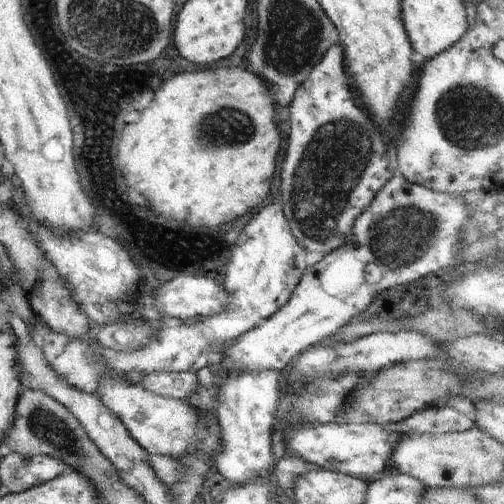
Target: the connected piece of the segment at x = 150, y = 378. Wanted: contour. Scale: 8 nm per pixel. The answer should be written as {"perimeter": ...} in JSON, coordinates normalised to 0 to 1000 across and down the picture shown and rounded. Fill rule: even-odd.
{"perimeter":[[[306,738],[296,740],[276,758],[294,778],[337,792],[373,794],[393,778],[389,738]]]}

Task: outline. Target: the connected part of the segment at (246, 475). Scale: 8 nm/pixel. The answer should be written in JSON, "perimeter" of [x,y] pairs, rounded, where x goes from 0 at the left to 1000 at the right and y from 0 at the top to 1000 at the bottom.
{"perimeter":[[[536,732],[516,738],[456,738],[433,766],[429,825],[437,845],[440,897],[421,905],[421,921],[460,964],[488,960],[540,940],[554,903],[540,885],[540,845],[552,810],[558,738]]]}

